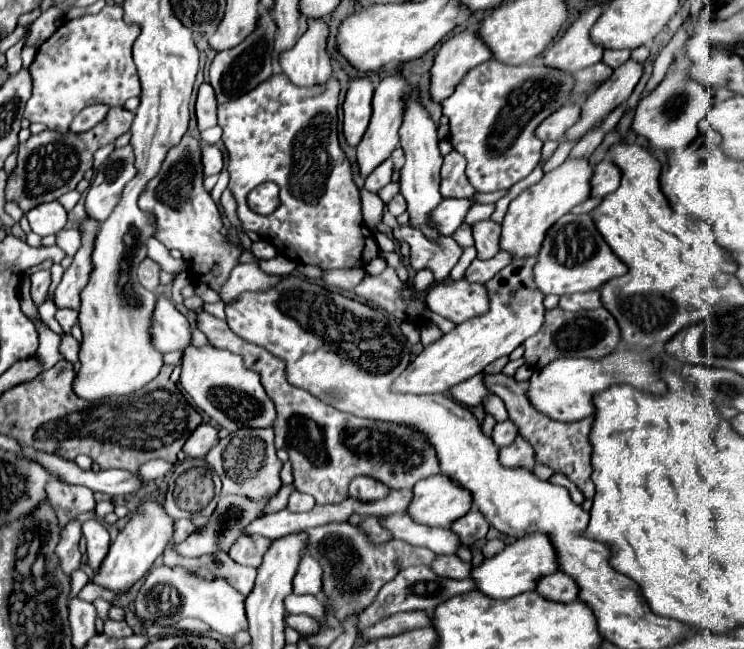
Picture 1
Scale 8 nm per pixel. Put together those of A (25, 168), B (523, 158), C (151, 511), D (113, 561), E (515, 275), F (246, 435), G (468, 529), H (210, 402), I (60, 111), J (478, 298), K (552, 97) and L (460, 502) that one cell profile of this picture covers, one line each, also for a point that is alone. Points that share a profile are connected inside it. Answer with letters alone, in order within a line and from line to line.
A
B K
C D
E
F
G
H
I
J
L

